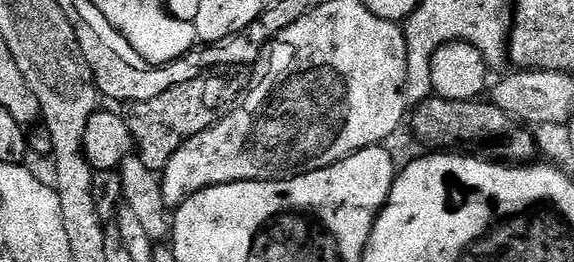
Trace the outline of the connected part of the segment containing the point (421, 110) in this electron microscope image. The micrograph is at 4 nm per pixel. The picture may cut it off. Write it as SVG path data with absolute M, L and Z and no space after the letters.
M431 95L430 99L413 109L408 128L426 150L469 150L482 158L495 162L521 166L533 161L538 144L527 125L513 120L507 112L500 110L485 99L445 100L443 96Z

